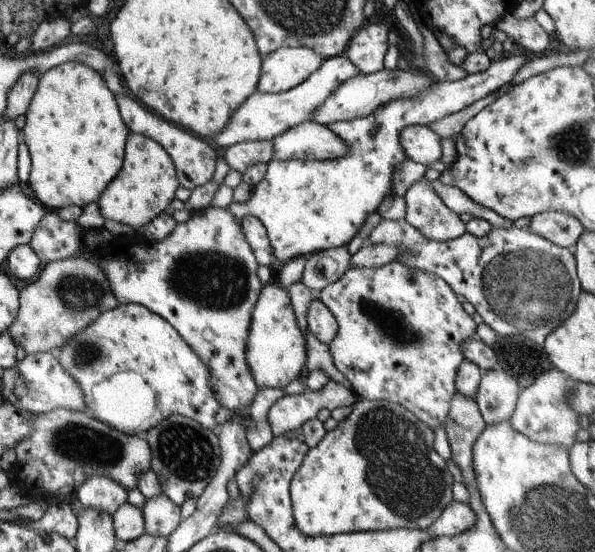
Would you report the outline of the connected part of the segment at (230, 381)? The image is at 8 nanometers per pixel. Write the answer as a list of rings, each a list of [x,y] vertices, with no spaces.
[[[207,207],[190,212],[188,220],[177,225],[157,243],[146,239],[130,240],[111,239],[102,242],[90,250],[83,241],[86,229],[80,228],[75,221],[62,220],[57,211],[46,210],[40,222],[32,231],[29,245],[42,264],[50,261],[78,257],[97,266],[106,277],[109,291],[122,305],[138,303],[150,312],[162,317],[179,337],[196,354],[203,365],[206,365],[214,398],[220,407],[235,411],[250,406],[252,398],[259,388],[253,381],[246,362],[245,348],[249,336],[251,312],[263,285],[257,277],[255,256],[242,232],[241,224],[228,208]]]

